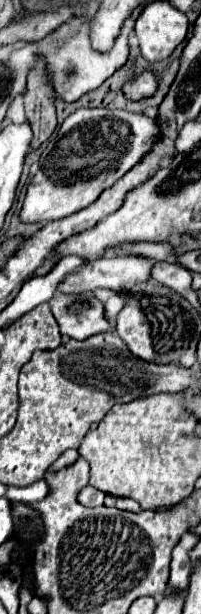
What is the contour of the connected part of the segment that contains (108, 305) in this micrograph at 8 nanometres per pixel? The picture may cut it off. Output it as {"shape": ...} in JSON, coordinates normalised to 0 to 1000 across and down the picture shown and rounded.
{"shape":[[[562,476],[517,495],[522,516],[562,533],[577,529],[577,511],[617,500],[627,487],[622,480]]]}

